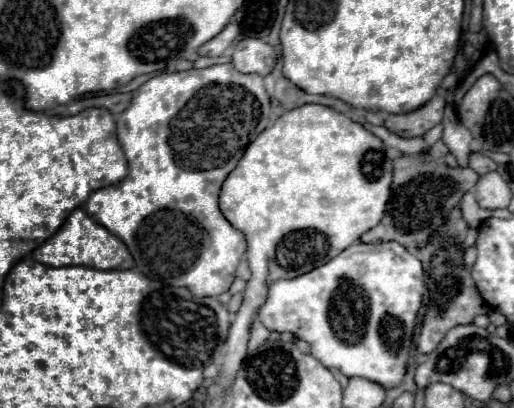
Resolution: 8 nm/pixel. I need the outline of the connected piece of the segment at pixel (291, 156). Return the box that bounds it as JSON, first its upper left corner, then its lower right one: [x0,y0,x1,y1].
[220,105,392,353]

